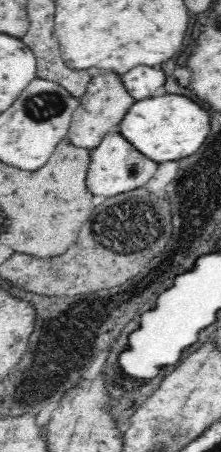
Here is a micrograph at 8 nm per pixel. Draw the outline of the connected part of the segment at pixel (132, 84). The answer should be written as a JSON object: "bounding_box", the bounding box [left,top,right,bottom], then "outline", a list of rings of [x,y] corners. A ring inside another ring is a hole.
{"bounding_box":[120,66,164,102],"outline":[[[140,66],[140,68],[130,68],[120,76],[124,88],[128,94],[134,98],[135,102],[142,98],[152,98],[156,92],[164,86],[164,72],[150,68],[150,66]]]}

